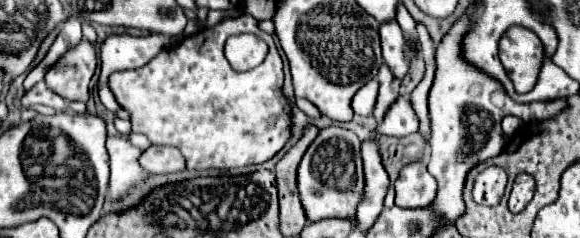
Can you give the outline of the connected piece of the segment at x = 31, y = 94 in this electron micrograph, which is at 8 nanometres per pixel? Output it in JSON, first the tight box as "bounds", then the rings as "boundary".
{"bounds":[22,82,66,112],"boundary":[[[38,82],[36,86],[32,86],[24,96],[22,96],[22,108],[32,108],[36,104],[44,104],[44,106],[52,106],[54,110],[62,112],[66,108],[66,102],[54,94],[44,82]]]}

